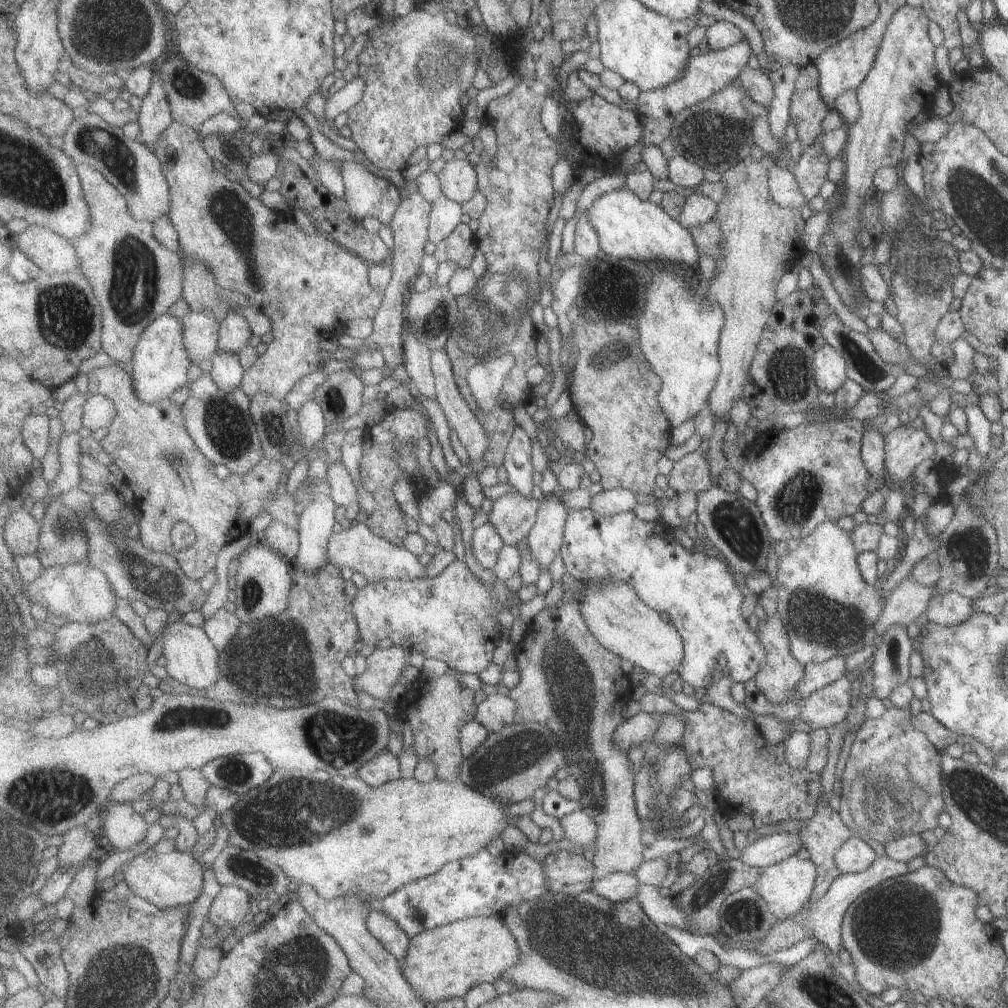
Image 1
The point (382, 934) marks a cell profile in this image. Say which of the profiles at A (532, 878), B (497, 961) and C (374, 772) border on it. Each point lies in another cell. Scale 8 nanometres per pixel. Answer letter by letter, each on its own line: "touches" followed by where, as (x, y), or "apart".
A: touches (394, 920)
B: touches (407, 950)
C: apart

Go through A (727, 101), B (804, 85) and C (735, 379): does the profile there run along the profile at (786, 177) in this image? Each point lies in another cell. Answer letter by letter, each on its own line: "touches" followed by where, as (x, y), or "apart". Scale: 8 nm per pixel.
A: apart
B: apart
C: touches (772, 196)

